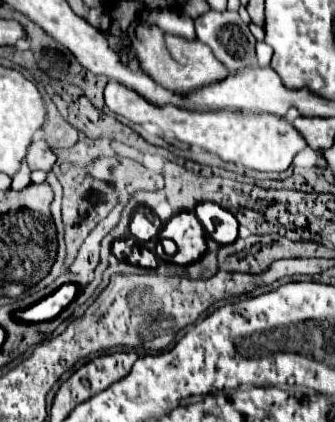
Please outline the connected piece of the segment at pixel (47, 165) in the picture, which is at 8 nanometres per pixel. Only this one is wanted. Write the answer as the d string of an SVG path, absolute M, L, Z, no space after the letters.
M33 138L29 150L27 150L27 156L25 156L27 164L31 170L45 170L49 172L53 162L55 162L55 154L49 146L45 146L45 140L43 138Z

